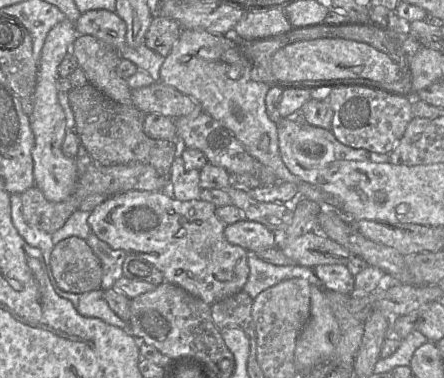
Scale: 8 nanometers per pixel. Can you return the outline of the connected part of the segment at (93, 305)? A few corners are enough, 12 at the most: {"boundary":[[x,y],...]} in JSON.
{"boundary":[[50,270],[55,292],[72,302],[79,314],[128,330],[103,297],[104,290],[73,294],[63,291]]}

